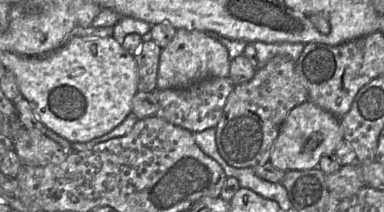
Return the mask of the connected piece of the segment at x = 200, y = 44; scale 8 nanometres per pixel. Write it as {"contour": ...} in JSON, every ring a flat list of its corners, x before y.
{"contour":[[181,28,161,51,157,89,185,88,208,78,226,78,229,77,229,68,227,49,210,33]]}

